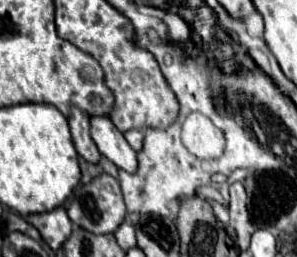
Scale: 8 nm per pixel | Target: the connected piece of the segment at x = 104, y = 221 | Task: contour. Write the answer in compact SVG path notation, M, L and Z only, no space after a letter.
M100 173L88 185L78 189L68 207L68 217L78 227L96 235L114 233L126 217L120 183L112 175Z

